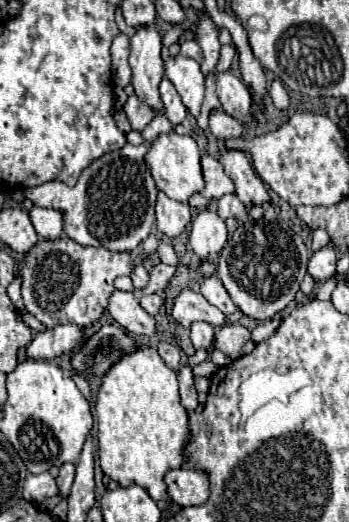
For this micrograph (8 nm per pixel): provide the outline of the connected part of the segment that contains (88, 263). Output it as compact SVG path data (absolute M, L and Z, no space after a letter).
M72 239L38 241L36 247L20 263L24 307L46 329L56 325L88 327L96 323L108 307L114 279L132 273L130 253L112 253L104 247L82 247Z

